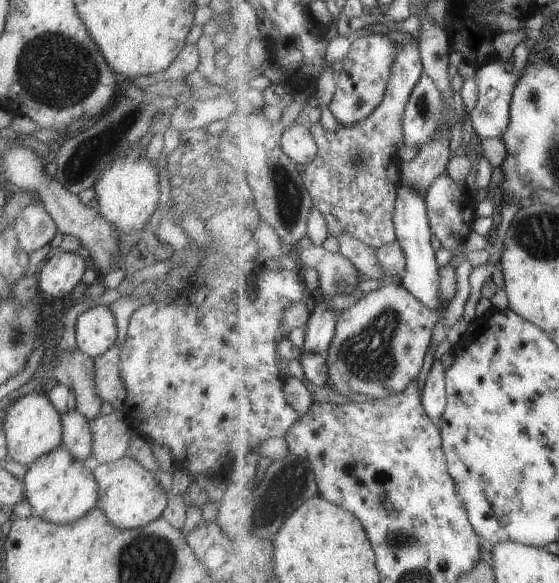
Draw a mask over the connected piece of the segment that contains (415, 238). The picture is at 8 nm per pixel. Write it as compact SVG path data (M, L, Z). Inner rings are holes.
M399 185L399 194L396 201L395 225L397 239L407 254L407 272L402 278L402 286L416 295L426 306L438 310L440 308L441 276L438 266L438 251L432 248L431 220L427 207L427 198L423 192L417 191L408 185Z

